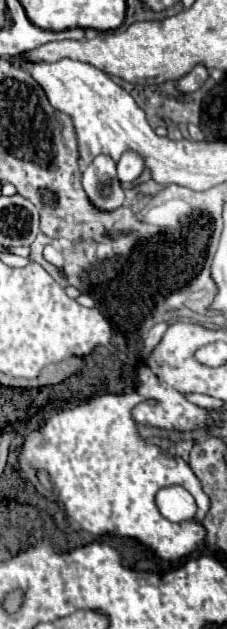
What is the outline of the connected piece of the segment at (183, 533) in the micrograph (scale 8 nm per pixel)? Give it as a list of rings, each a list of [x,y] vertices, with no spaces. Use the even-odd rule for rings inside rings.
[[[135,391],[127,393],[127,395],[99,393],[93,399],[89,399],[87,403],[81,403],[79,407],[53,415],[49,419],[49,423],[43,423],[37,431],[29,433],[21,447],[21,455],[35,469],[41,485],[59,495],[59,501],[63,503],[67,515],[75,523],[79,523],[85,531],[89,531],[93,535],[117,535],[117,537],[121,535],[121,537],[137,539],[139,543],[153,549],[157,557],[161,557],[165,561],[179,561],[179,559],[191,555],[199,545],[205,543],[207,533],[205,533],[205,527],[201,525],[201,519],[209,511],[209,497],[201,491],[201,483],[195,477],[195,473],[187,461],[183,461],[181,457],[171,459],[171,455],[167,451],[163,451],[157,445],[147,443],[139,435],[139,425],[133,421],[131,411],[141,401],[143,401],[143,397],[137,395]],[[169,485],[181,485],[193,495],[193,499],[197,503],[197,513],[191,521],[171,523],[159,513],[159,509],[155,505],[155,495],[159,489],[169,487]]]

